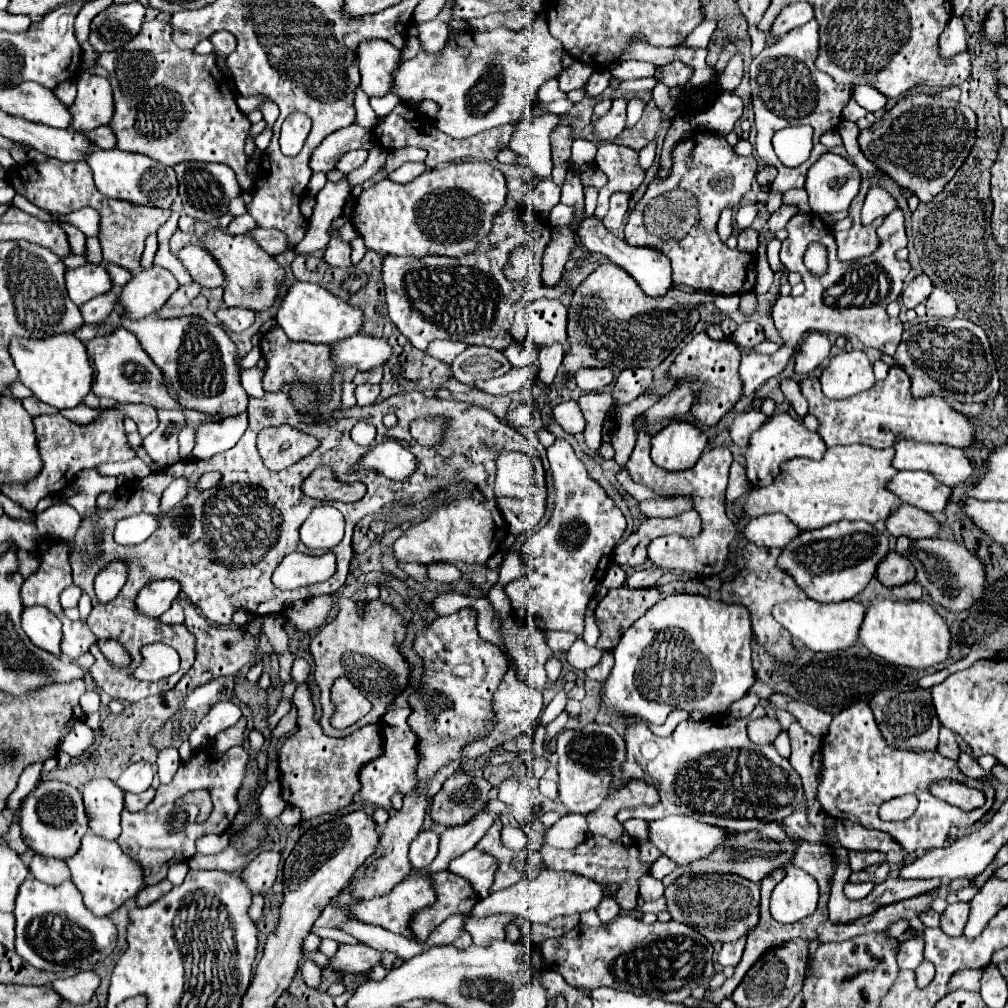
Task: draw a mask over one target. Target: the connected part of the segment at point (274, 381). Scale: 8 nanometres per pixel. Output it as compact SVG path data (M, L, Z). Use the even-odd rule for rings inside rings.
M275 326L271 332L267 332L261 338L261 352L267 362L267 370L265 370L265 378L263 378L265 390L277 392L283 386L293 384L295 378L299 378L305 382L313 382L321 392L329 392L331 376L335 370L329 346L317 346L317 344L309 344L309 342L291 342L285 336L285 332L279 326Z

